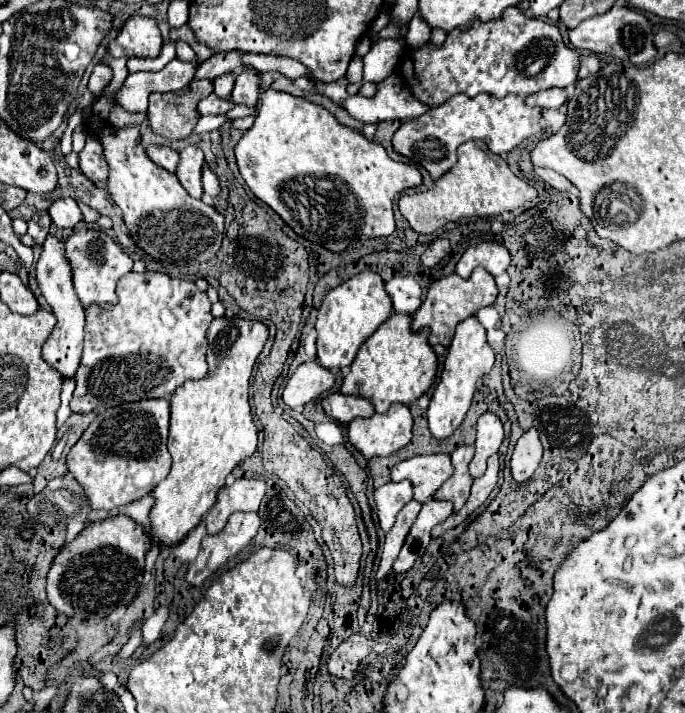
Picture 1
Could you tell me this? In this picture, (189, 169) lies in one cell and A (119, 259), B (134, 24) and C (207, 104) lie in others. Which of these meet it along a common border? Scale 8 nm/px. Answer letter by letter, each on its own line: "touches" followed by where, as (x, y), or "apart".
A: apart
B: apart
C: apart

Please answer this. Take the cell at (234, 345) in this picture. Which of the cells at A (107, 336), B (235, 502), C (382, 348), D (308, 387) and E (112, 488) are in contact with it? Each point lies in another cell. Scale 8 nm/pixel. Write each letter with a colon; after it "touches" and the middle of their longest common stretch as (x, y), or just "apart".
A: touches (205, 359)
B: touches (216, 500)
C: apart
D: apart
E: touches (166, 446)

